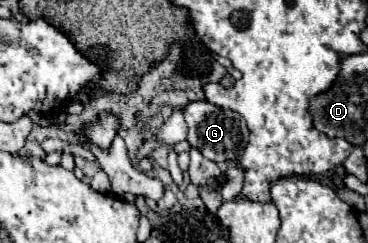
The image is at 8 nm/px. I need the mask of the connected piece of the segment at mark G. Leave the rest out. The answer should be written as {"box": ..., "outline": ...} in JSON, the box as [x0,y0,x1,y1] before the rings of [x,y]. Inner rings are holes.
{"box":[184,101,248,163],"outline":[[[190,101],[184,107],[184,119],[188,125],[186,141],[190,143],[190,147],[196,147],[206,159],[210,159],[214,163],[234,161],[236,157],[242,155],[242,151],[248,143],[248,127],[246,127],[244,119],[230,109],[220,109],[208,101]]]}

